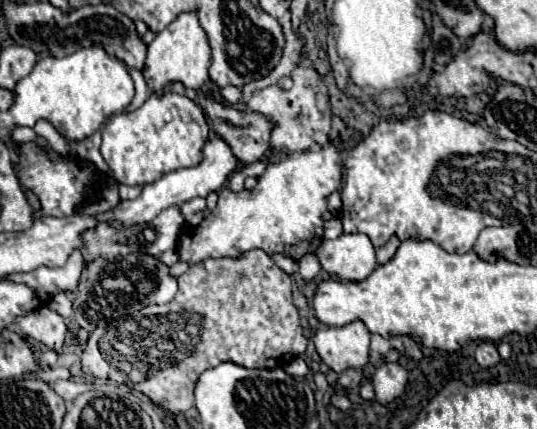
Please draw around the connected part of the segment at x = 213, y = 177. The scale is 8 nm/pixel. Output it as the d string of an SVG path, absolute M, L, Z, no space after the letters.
M216 135L204 145L204 159L202 159L200 165L190 167L190 169L178 169L178 171L172 171L172 173L164 175L156 183L146 185L142 189L142 193L138 195L138 199L120 201L116 209L112 209L108 215L100 215L98 219L102 219L102 221L104 219L114 219L114 225L126 225L126 227L136 225L136 223L148 223L166 207L180 207L182 203L186 203L194 197L208 197L208 193L220 191L224 187L224 183L228 181L228 177L236 169L238 169L238 159L232 155L232 149L228 147L228 143L224 143L224 139L220 139Z

